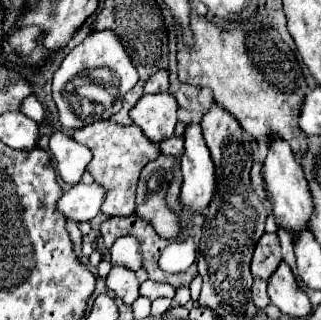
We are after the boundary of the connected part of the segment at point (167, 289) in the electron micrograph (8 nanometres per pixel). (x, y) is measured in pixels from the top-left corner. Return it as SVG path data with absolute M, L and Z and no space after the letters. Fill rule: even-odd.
M145 281L141 283L141 295L149 297L151 301L159 299L159 297L175 297L175 289L171 285L163 285L163 283L153 283L153 281Z

